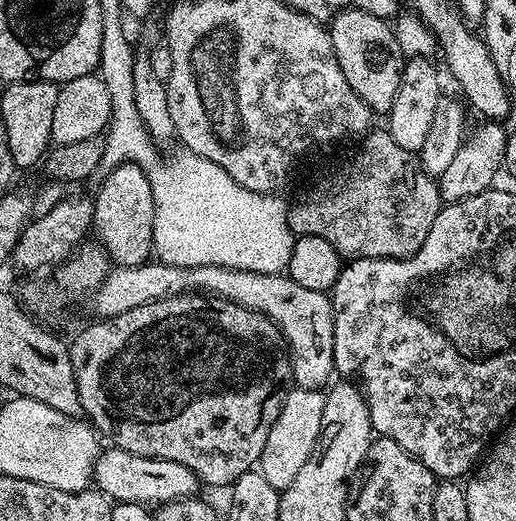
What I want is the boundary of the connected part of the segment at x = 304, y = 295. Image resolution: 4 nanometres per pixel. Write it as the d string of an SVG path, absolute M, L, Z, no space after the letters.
M146 263L135 267L113 267L110 268L105 281L97 288L96 316L108 319L115 315L123 315L123 311L143 307L152 301L177 297L180 293L196 292L225 297L231 303L242 305L269 318L280 329L284 344L287 346L289 360L293 363L293 381L296 388L321 391L330 384L329 373L334 372L331 336L333 303L330 294L299 287L299 283L295 283L295 279L288 275L239 271L231 267L214 265L175 267Z

